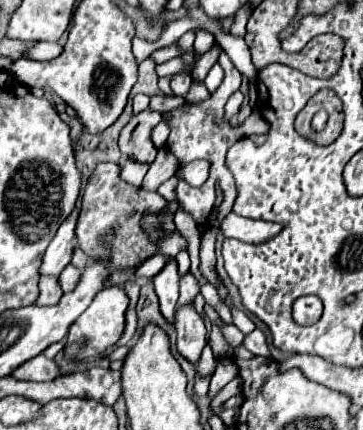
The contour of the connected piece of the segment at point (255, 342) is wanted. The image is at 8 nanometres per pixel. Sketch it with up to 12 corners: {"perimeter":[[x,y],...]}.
{"perimeter":[[258,328],[242,343],[255,356],[271,356],[267,339]]}

